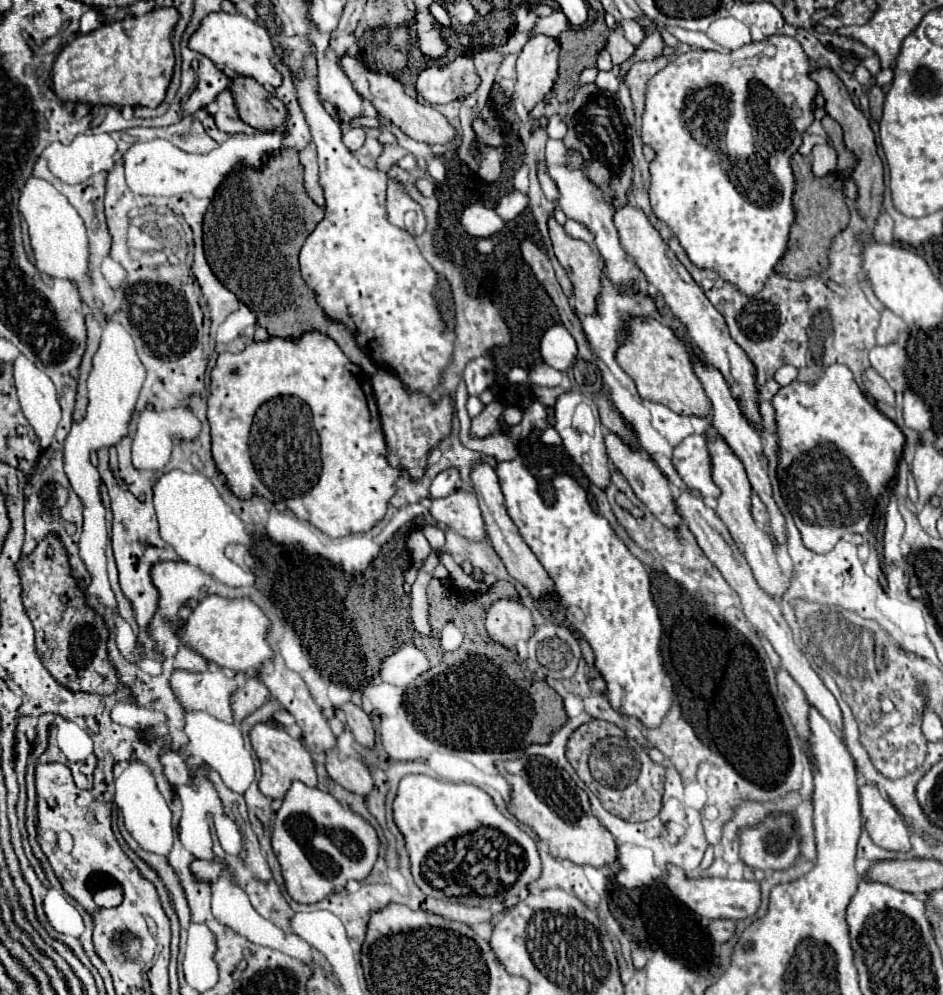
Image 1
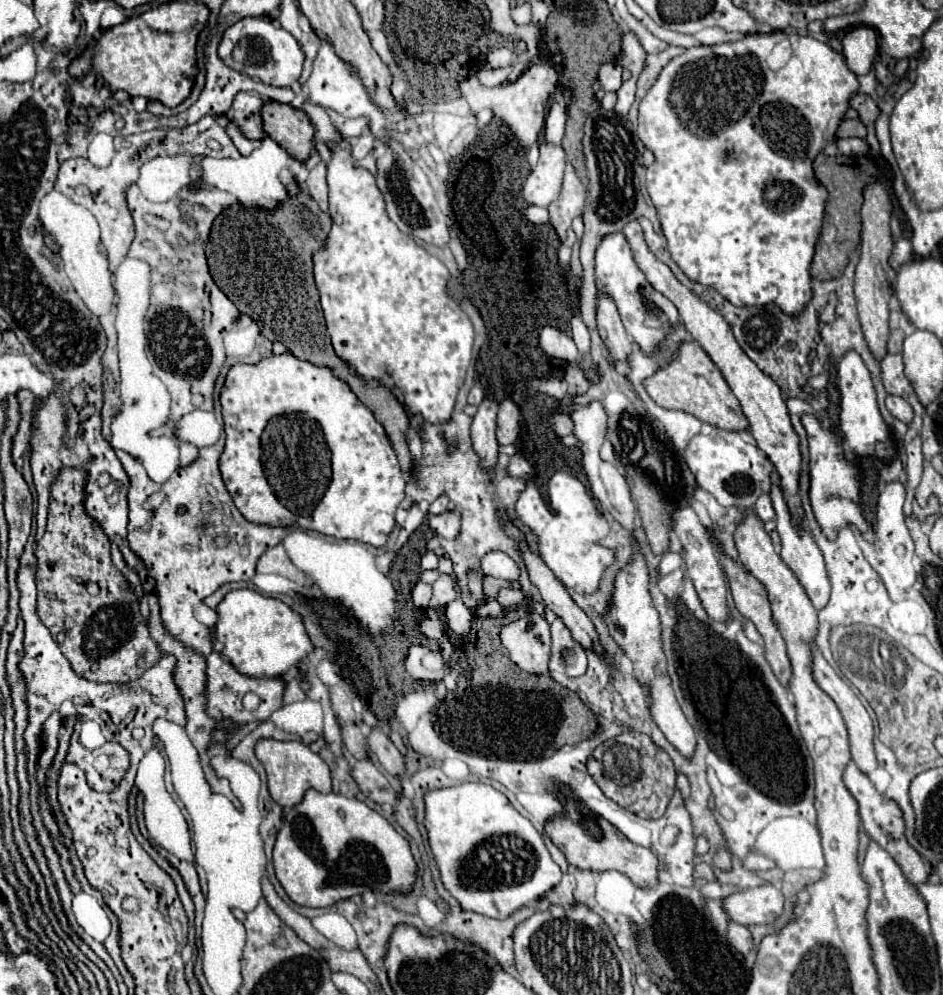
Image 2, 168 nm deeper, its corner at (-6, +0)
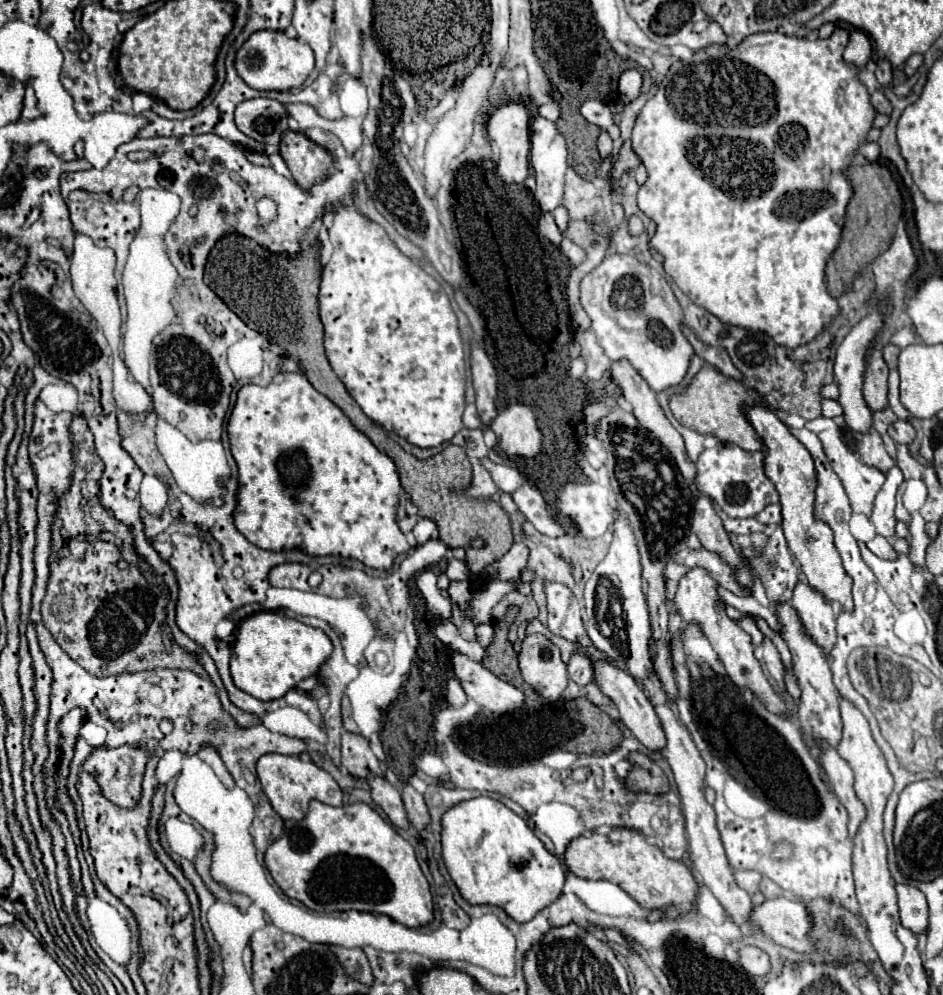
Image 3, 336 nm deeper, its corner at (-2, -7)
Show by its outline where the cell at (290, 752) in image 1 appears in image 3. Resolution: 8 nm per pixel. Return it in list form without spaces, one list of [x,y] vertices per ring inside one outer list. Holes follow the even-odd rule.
[[[264,754],[256,762],[258,780],[264,788],[264,794],[268,796],[272,808],[284,818],[284,820],[302,820],[308,812],[308,802],[312,798],[330,804],[330,806],[342,806],[342,790],[336,784],[336,780],[314,762],[304,762],[298,756],[284,756],[284,754]]]

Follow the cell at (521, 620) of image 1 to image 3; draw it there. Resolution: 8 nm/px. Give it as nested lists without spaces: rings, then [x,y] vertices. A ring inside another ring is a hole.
[[[528,634],[518,652],[522,678],[546,700],[562,698],[568,684],[566,664],[560,660],[558,648],[542,634]]]

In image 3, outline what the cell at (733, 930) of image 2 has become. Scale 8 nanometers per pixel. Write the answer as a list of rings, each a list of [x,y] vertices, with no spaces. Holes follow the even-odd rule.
[[[744,946],[738,950],[740,956],[740,964],[744,966],[746,972],[750,972],[752,976],[764,976],[770,970],[770,960],[766,956],[766,952],[762,952],[756,946]]]

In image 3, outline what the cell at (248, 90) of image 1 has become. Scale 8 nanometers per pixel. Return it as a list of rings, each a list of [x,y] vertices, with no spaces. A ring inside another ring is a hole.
[[[284,132],[280,138],[280,156],[302,188],[310,188],[332,168],[330,152],[312,142],[302,132]]]

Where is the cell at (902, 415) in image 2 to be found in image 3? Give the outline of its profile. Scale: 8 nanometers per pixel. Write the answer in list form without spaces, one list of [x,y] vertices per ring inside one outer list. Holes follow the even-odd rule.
[[[896,420],[888,426],[888,434],[894,442],[902,442],[902,444],[910,444],[916,436],[914,426],[908,420]]]

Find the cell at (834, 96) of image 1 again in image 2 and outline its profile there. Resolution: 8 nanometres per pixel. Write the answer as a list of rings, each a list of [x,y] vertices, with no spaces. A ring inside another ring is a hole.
[[[874,183],[864,191],[864,205],[862,205],[862,257],[856,267],[856,281],[854,281],[854,295],[858,303],[858,315],[860,315],[860,325],[864,331],[864,337],[868,341],[868,347],[872,355],[880,361],[886,357],[886,343],[888,343],[888,299],[890,299],[890,265],[888,259],[892,255],[894,243],[892,243],[892,233],[890,233],[890,199],[888,191],[882,183]]]

